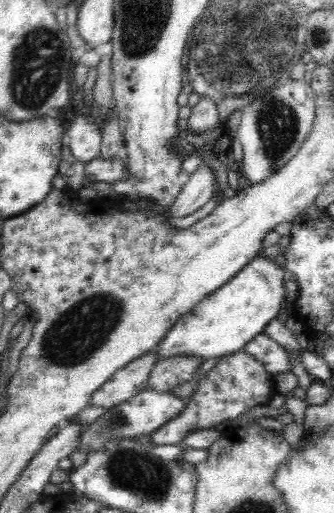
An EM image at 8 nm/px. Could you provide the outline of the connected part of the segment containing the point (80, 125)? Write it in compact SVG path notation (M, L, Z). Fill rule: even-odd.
M78 114L67 129L67 144L74 157L83 164L99 157L102 130L96 120L89 115Z

